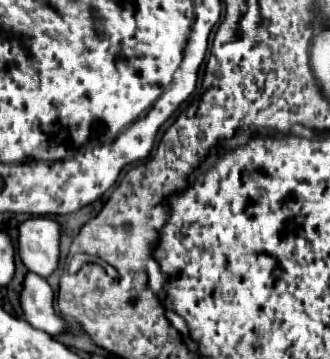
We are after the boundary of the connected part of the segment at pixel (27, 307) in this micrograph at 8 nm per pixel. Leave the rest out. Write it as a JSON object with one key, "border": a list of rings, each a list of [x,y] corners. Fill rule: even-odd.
{"border":[[[27,272],[21,294],[19,294],[19,302],[23,308],[25,320],[33,328],[43,330],[49,336],[61,334],[67,328],[63,318],[53,308],[53,290],[45,282],[45,278],[33,272]]]}

